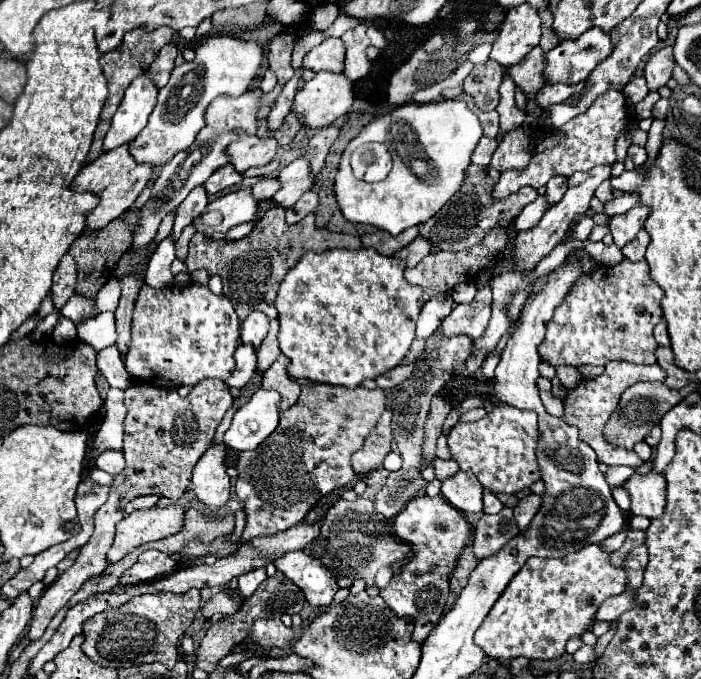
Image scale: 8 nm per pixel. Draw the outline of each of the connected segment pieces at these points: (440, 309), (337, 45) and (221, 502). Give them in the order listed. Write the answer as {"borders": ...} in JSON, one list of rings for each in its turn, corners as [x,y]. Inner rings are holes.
{"borders":[[[[438,295],[426,301],[416,325],[416,337],[426,339],[436,329],[436,325],[442,323],[442,317],[448,317],[452,303],[454,303],[452,297],[444,297],[444,295]]],[[[324,39],[318,47],[314,47],[306,57],[304,65],[312,71],[332,71],[342,73],[342,39]]],[[[212,441],[210,449],[200,457],[200,461],[192,471],[194,493],[210,511],[224,507],[230,497],[230,477],[226,473],[226,451],[228,445]]]]}

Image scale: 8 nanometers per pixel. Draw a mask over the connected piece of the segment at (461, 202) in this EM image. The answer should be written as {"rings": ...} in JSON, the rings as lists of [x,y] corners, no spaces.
{"rings":[[[472,163],[466,169],[466,179],[462,189],[434,217],[430,217],[426,223],[420,225],[420,235],[426,241],[430,241],[434,249],[444,249],[444,251],[468,249],[472,245],[482,243],[484,235],[494,227],[508,228],[522,209],[538,197],[536,189],[523,187],[518,193],[505,199],[492,199],[490,193],[496,183],[498,183],[498,171],[494,167],[480,167]]]}

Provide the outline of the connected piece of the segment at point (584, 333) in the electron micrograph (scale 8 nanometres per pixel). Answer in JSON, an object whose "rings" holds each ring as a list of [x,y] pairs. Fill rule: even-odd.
{"rings":[[[624,259],[614,267],[602,265],[594,273],[582,275],[548,323],[546,341],[540,345],[542,363],[552,367],[606,365],[610,361],[654,365],[658,343],[652,329],[662,319],[662,297],[664,291],[652,281],[646,261],[632,263]]]}

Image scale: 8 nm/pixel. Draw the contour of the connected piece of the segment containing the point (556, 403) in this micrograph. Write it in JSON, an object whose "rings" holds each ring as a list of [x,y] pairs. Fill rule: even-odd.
{"rings":[[[540,393],[540,397],[542,397],[542,403],[544,403],[544,407],[546,407],[546,411],[550,413],[550,415],[554,415],[554,417],[562,417],[562,401],[560,399],[556,399],[552,393]]]}

